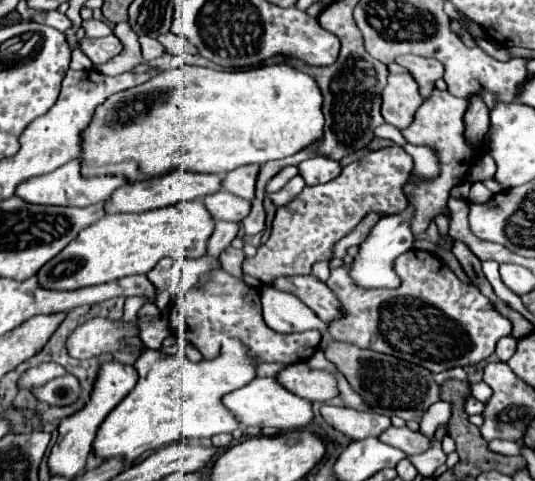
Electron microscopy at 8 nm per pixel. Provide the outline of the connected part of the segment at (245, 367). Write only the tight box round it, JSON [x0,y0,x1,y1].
[93,340,257,462]

